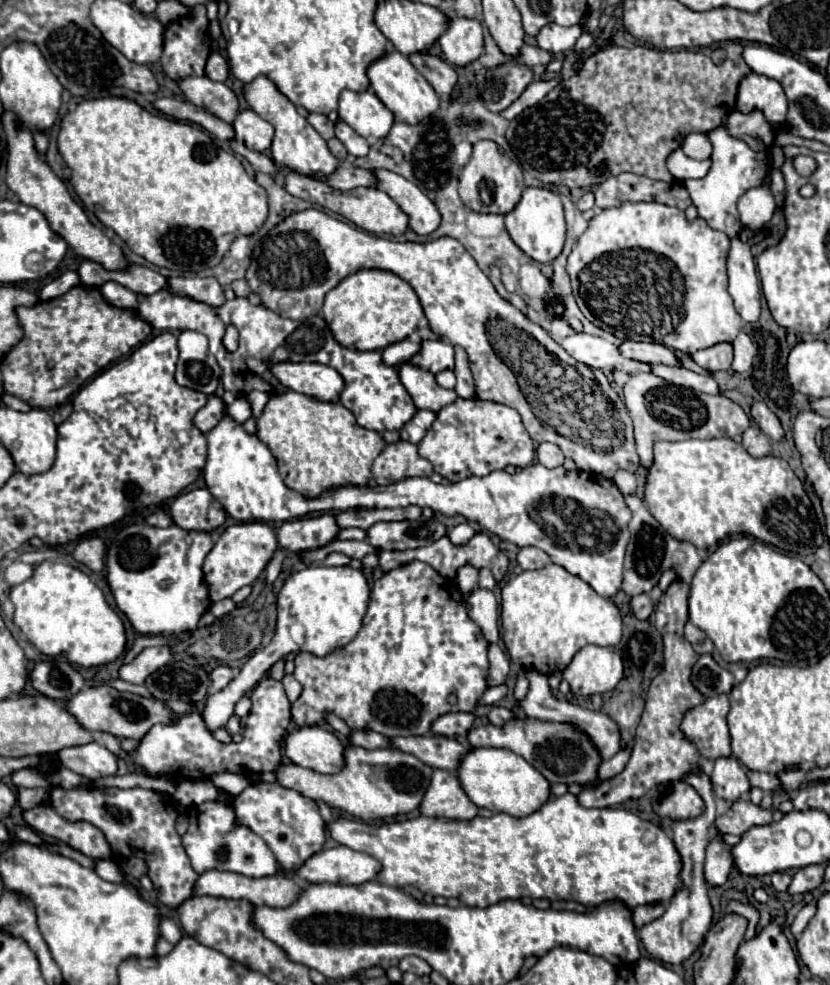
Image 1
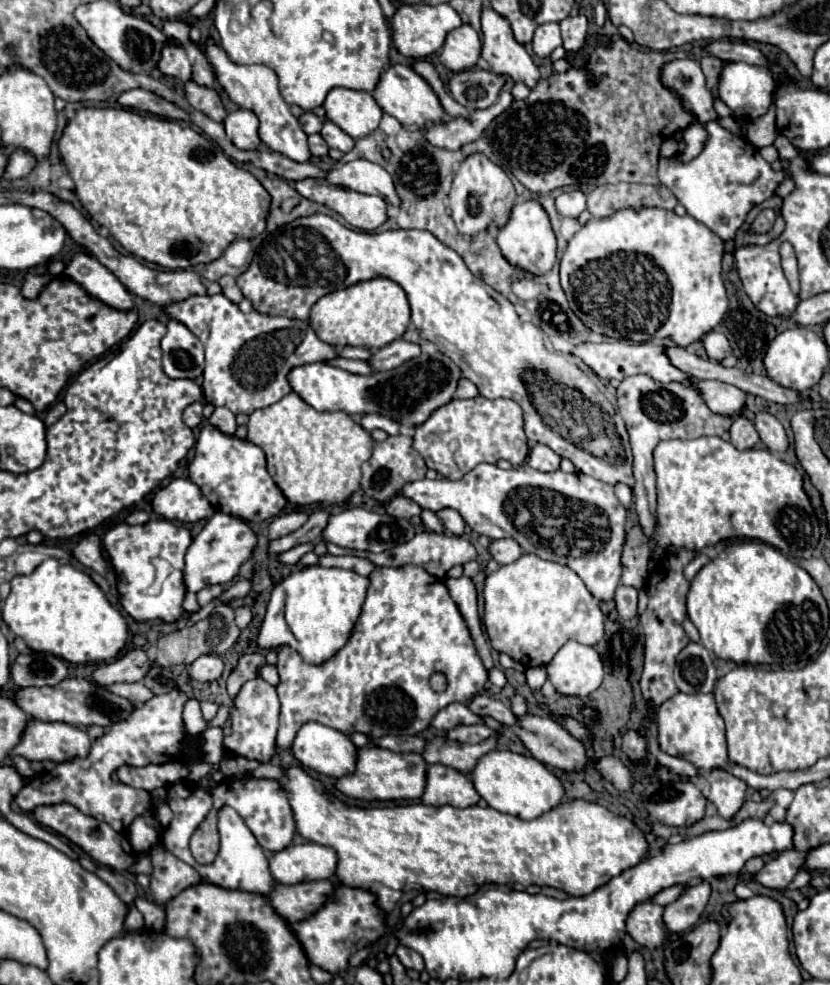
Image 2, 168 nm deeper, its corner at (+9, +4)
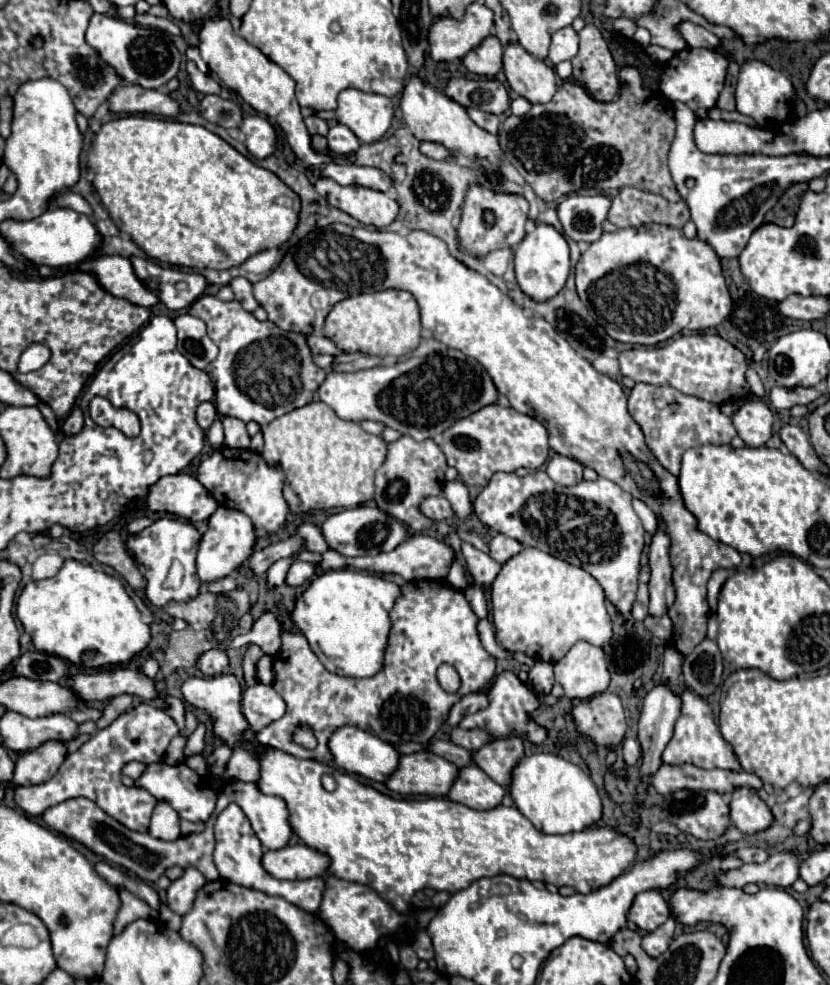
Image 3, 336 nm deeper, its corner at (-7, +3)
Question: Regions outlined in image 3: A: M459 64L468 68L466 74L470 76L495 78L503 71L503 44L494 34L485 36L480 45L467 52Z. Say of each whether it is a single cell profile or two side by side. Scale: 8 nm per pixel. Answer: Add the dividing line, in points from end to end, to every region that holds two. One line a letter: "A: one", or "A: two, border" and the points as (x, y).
A: one

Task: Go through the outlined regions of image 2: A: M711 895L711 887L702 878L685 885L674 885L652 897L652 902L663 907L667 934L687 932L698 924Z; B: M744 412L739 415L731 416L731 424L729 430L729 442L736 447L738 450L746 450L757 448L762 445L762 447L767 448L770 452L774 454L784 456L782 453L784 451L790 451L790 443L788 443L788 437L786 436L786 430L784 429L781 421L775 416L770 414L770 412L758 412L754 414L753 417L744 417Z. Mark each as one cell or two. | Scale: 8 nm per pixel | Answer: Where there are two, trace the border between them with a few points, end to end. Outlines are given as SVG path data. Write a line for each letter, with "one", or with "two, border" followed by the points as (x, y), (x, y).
A: two, border (685, 885), (684, 891), (663, 908)
B: two, border (752, 417), (751, 419), (761, 444)

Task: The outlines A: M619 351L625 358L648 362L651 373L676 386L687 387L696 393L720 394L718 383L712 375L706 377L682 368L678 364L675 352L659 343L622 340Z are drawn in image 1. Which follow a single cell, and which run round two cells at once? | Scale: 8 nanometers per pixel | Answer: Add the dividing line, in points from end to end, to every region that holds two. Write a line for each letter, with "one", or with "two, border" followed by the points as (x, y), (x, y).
A: two, border (648, 363), (661, 362), (671, 366), (679, 365)

